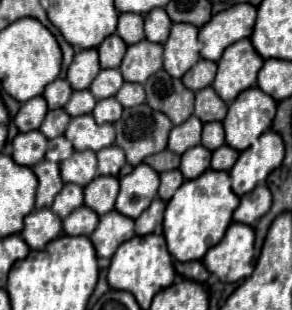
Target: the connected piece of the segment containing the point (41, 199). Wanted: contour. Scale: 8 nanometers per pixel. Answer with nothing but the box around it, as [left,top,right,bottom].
[31,160,63,210]

